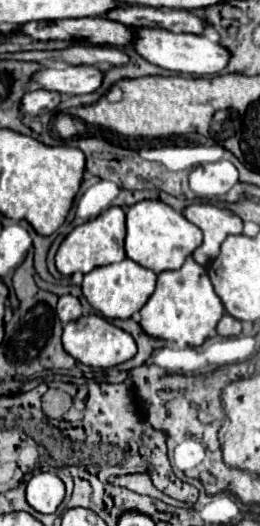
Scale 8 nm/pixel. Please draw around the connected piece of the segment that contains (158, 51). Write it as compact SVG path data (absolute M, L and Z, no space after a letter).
M138 28L136 38L132 40L132 48L150 64L162 66L166 70L182 72L182 74L218 74L228 64L228 52L214 40L202 34L174 34L170 30L152 30Z

